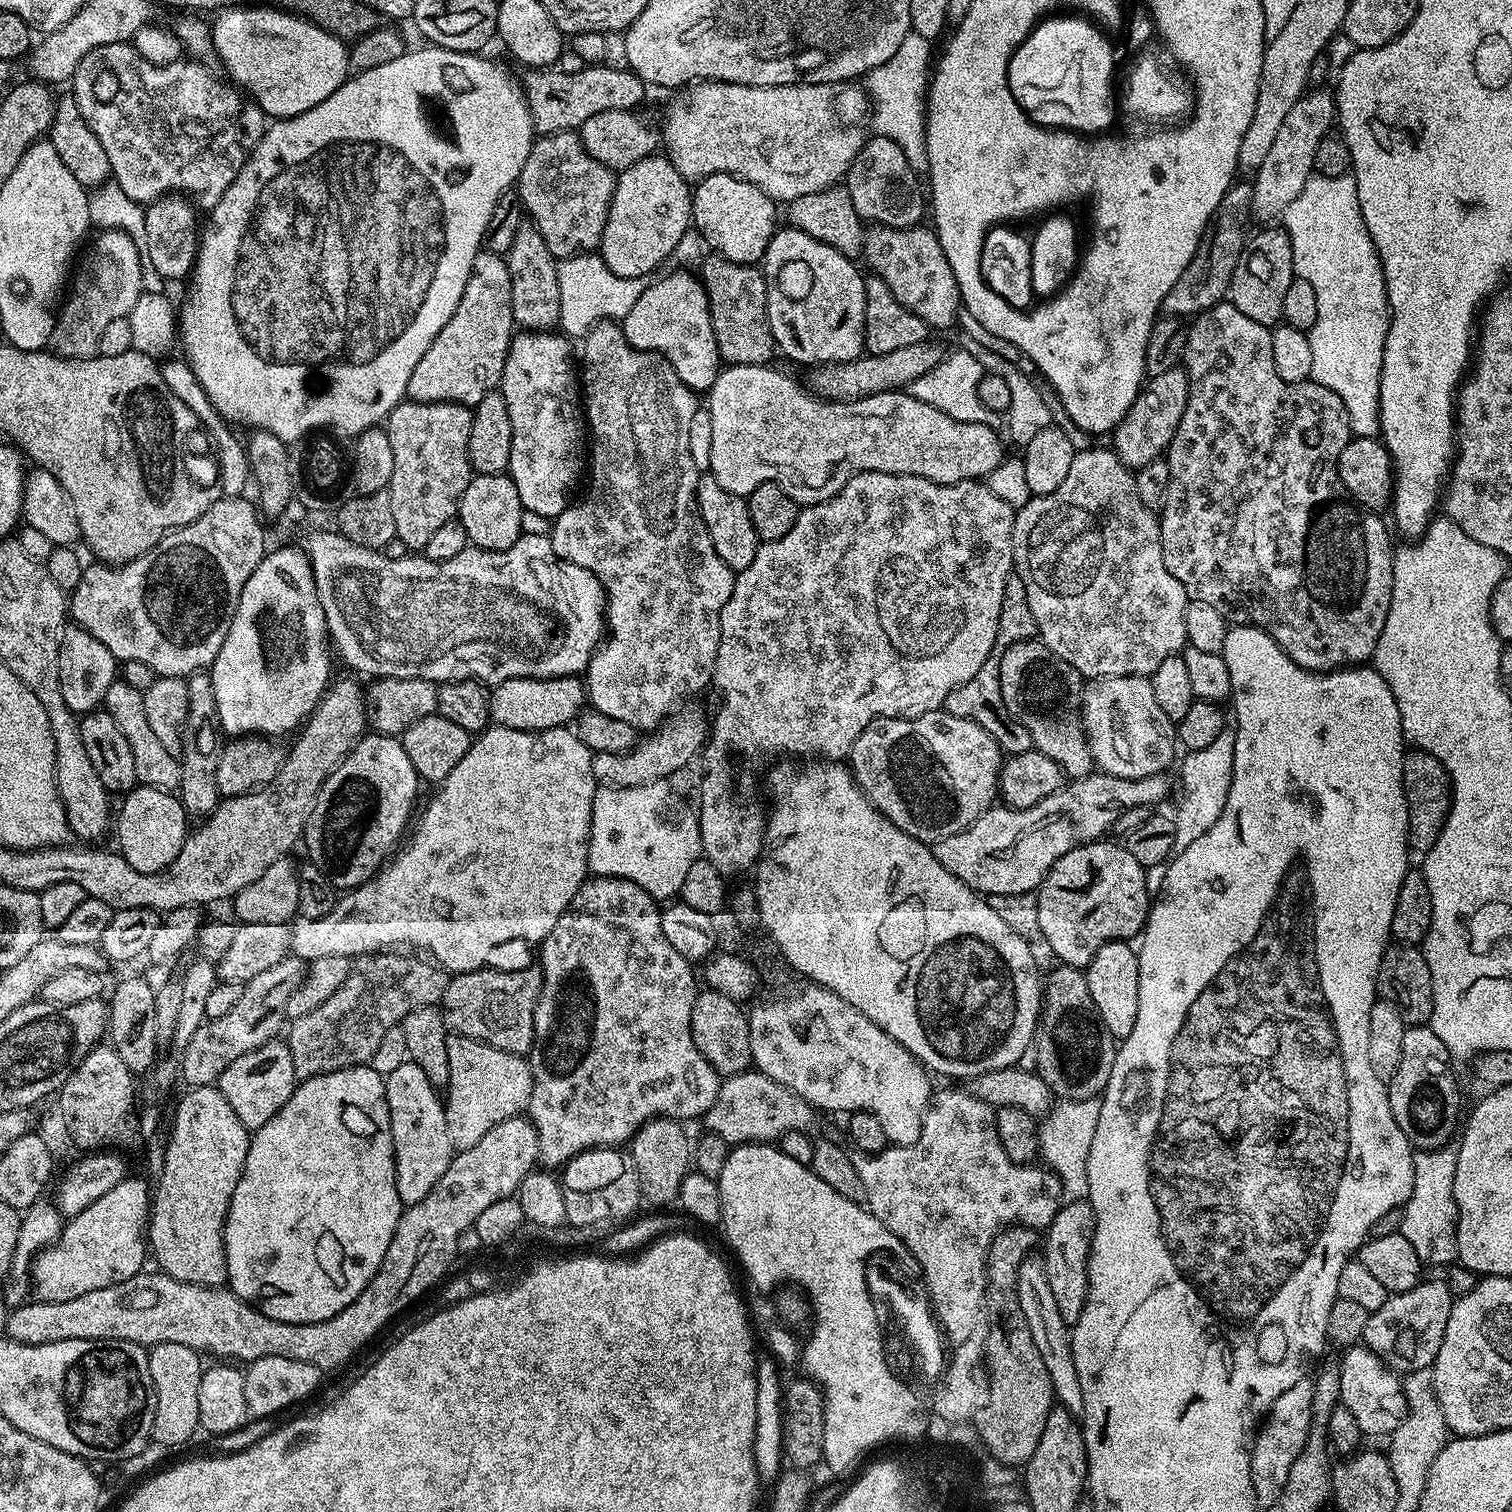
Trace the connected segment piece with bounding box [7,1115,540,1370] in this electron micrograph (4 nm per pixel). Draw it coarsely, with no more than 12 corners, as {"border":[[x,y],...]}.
{"border":[[523,1115],[453,1155],[334,1318],[278,1322],[159,1270],[15,1307],[20,1344],[178,1342],[344,1364],[445,1279],[540,1159]]}

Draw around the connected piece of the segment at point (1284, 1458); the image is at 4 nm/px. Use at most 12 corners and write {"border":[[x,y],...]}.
{"border":[[1313,1381],[1278,1394],[1252,1441],[1256,1503],[1280,1496],[1312,1429]]}

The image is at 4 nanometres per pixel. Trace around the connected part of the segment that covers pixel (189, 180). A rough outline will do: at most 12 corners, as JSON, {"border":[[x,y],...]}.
{"border":[[90,50],[70,92],[126,198],[210,210],[266,127],[199,59]]}

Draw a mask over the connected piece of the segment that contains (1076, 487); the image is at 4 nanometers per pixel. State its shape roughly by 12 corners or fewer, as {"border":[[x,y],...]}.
{"border":[[1111,447],[1012,518],[1039,639],[1151,677],[1189,598]]}

